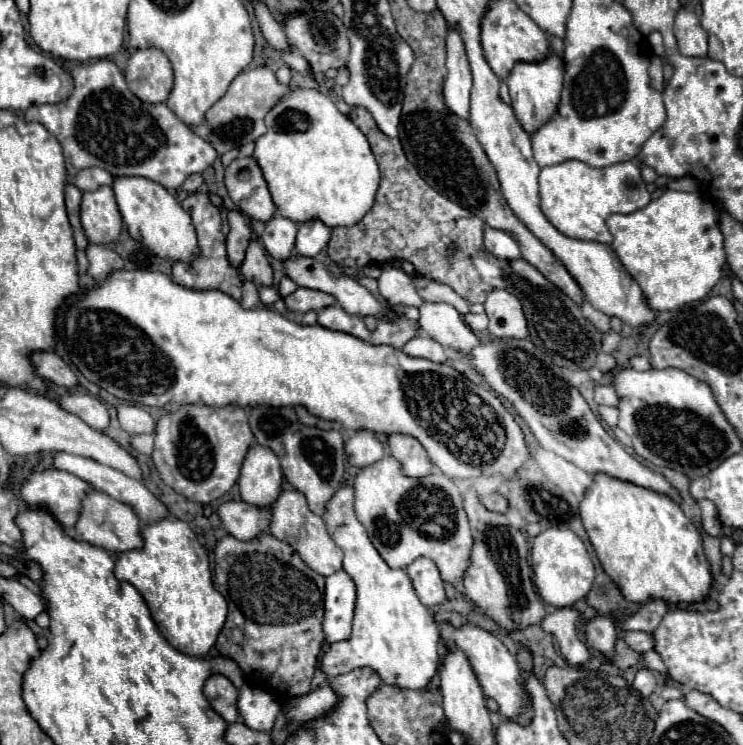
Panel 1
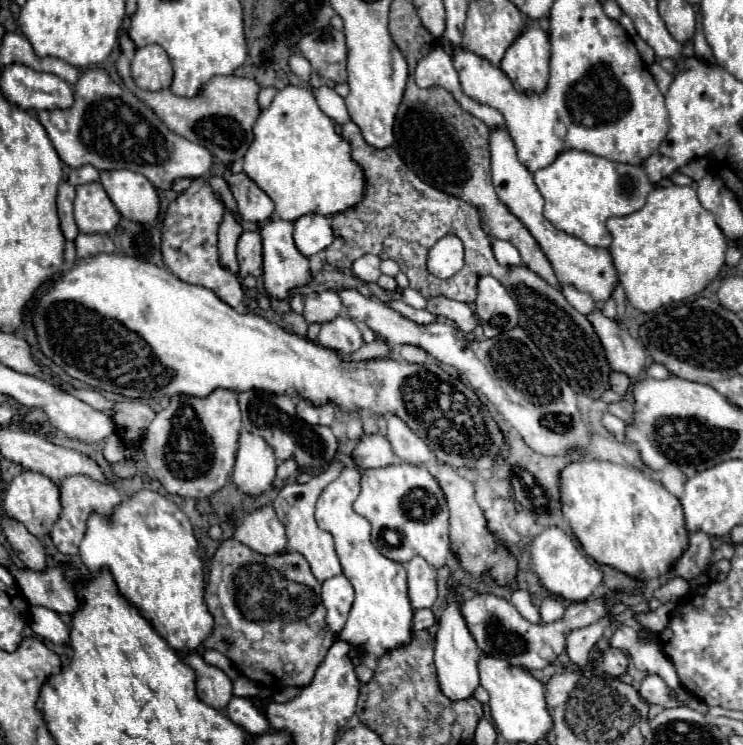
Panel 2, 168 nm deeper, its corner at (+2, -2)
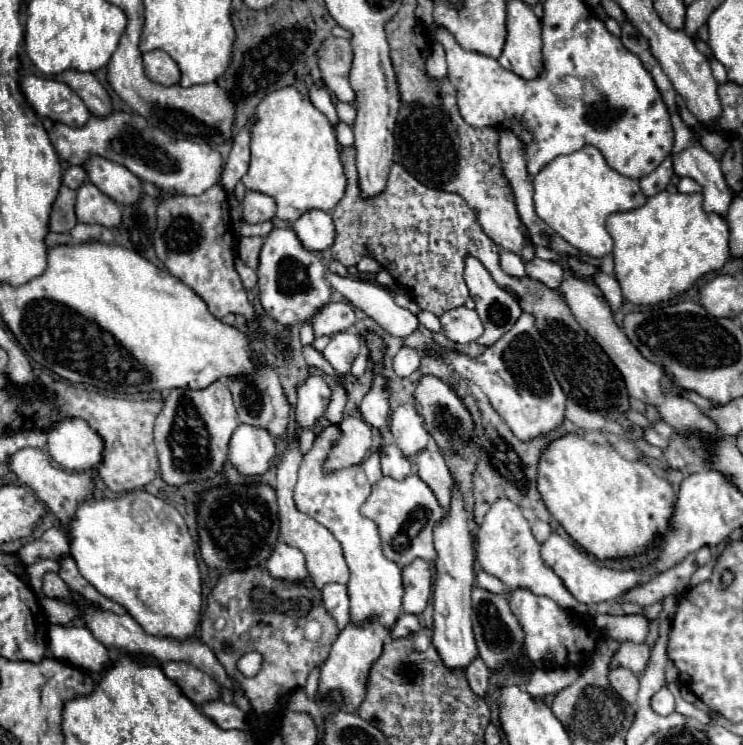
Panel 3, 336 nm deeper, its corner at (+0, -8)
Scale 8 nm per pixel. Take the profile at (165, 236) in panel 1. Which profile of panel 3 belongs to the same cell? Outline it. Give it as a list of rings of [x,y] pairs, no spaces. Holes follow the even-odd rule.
[[[88,158],[84,162],[88,180],[120,204],[138,204],[142,196],[140,180],[122,164],[108,158]]]

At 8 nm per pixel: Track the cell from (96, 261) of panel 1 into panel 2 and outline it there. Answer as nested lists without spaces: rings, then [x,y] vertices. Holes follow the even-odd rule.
[[[80,232],[78,238],[74,240],[74,244],[78,250],[78,258],[96,256],[98,252],[114,254],[114,244],[106,234],[84,234],[84,232]]]

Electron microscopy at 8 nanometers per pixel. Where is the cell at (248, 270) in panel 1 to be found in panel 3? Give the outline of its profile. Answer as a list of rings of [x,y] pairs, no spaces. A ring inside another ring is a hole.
[[[260,236],[240,238],[240,242],[238,242],[238,256],[240,256],[250,268],[258,268],[258,256],[260,256],[262,244],[264,244],[264,238],[260,238]]]

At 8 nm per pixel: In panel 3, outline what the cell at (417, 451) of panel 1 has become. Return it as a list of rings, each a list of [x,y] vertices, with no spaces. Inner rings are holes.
[[[398,406],[390,418],[390,430],[404,456],[414,456],[428,446],[430,434],[426,432],[424,420],[414,406]]]

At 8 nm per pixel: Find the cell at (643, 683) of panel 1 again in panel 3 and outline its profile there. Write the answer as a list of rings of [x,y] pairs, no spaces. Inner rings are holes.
[[[662,688],[660,692],[656,692],[652,698],[652,710],[658,712],[660,716],[672,714],[674,712],[674,694],[668,688]]]

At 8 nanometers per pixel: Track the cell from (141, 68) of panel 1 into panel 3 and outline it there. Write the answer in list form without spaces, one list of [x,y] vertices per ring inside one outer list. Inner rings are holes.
[[[152,50],[144,54],[144,70],[146,76],[162,86],[172,86],[180,82],[180,70],[178,64],[164,52],[164,50]]]

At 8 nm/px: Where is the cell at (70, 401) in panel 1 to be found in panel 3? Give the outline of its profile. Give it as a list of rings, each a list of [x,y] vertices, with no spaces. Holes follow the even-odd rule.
[[[66,418],[52,426],[50,456],[66,470],[90,470],[102,460],[102,438],[80,418]]]

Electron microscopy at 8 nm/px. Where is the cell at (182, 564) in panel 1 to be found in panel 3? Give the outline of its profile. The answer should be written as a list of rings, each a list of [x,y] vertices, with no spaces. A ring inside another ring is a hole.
[[[132,490],[120,498],[90,498],[78,506],[64,528],[70,532],[70,556],[76,560],[80,574],[102,596],[124,606],[146,634],[176,640],[194,636],[202,610],[202,578],[196,562],[196,546],[184,518],[172,504],[144,490]]]

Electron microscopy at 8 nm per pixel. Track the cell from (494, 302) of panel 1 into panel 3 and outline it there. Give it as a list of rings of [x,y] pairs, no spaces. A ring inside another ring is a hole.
[[[466,256],[466,260],[464,260],[464,280],[466,280],[466,286],[470,286],[470,296],[476,302],[476,312],[480,314],[480,318],[482,318],[482,322],[486,326],[484,334],[476,340],[476,344],[492,346],[506,330],[512,328],[512,324],[520,318],[522,310],[520,310],[516,298],[512,298],[512,294],[508,294],[504,288],[500,288],[492,280],[490,272],[482,266],[482,262],[476,260],[474,256]]]

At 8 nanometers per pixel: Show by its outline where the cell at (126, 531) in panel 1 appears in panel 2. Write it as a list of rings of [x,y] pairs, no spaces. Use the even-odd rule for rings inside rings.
[[[70,476],[70,478],[60,480],[58,484],[60,484],[62,516],[54,524],[50,536],[52,536],[56,548],[62,554],[76,556],[78,554],[78,546],[82,542],[82,536],[86,532],[86,520],[90,518],[90,512],[102,512],[102,516],[110,516],[110,512],[114,512],[114,508],[118,508],[118,504],[122,502],[122,496],[120,496],[120,492],[114,486],[96,482],[96,480],[86,478],[86,476]]]

